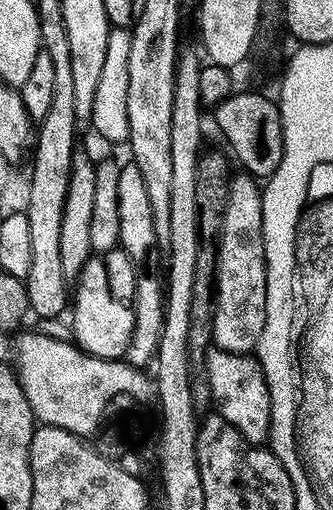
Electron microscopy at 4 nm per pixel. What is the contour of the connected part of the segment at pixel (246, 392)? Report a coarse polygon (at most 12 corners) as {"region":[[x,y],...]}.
{"region":[[216,351],[206,368],[215,412],[267,442],[270,395],[259,360]]}

